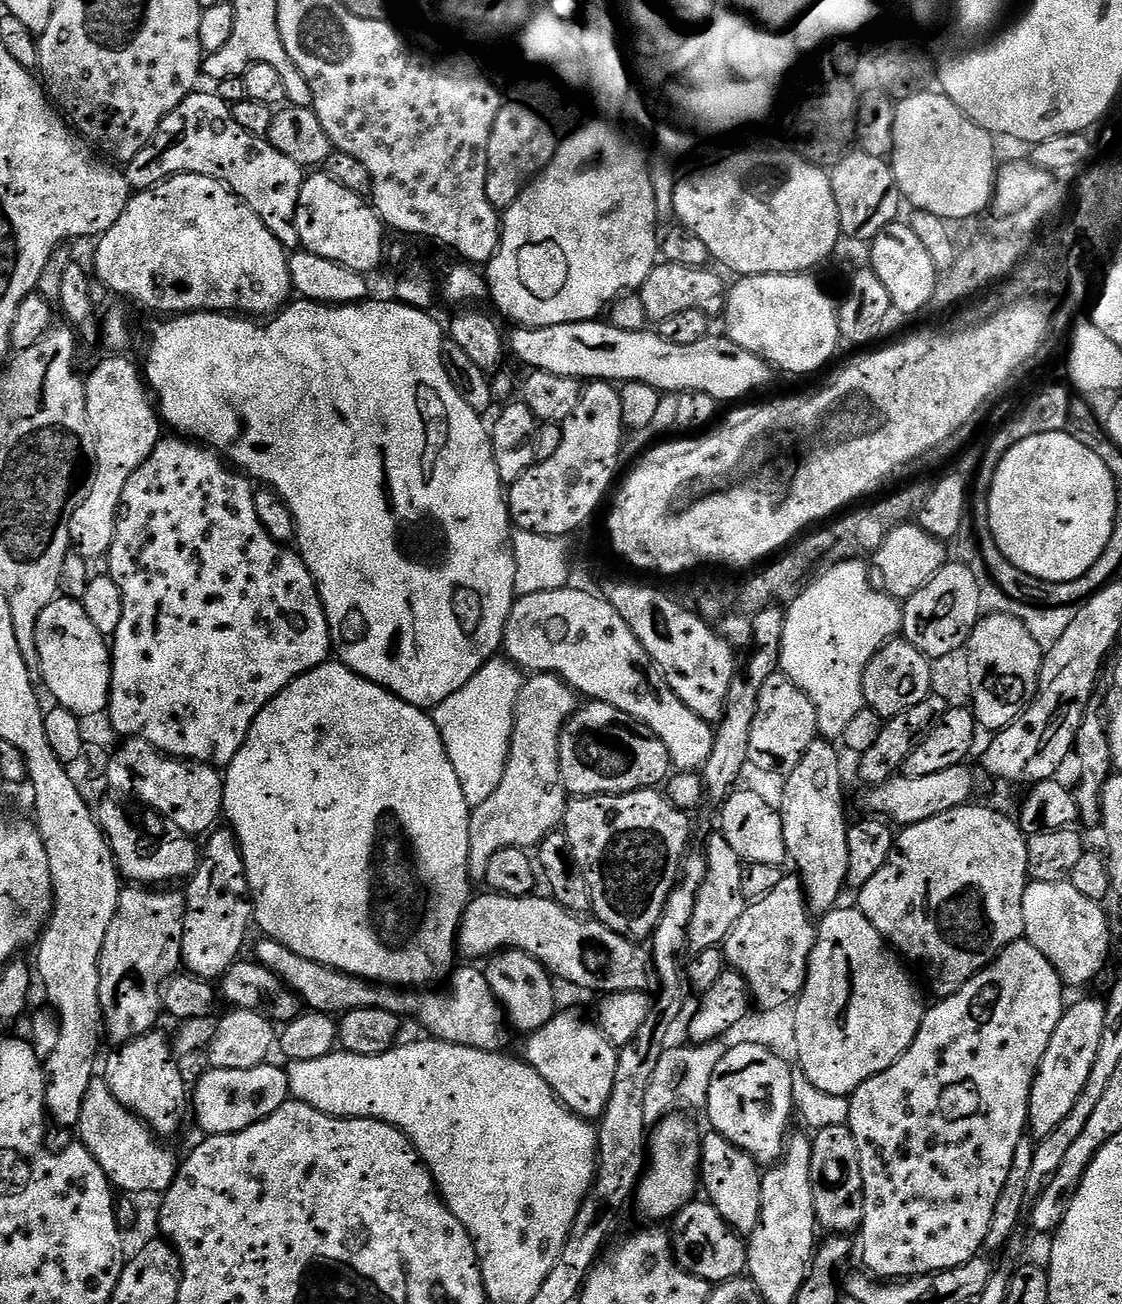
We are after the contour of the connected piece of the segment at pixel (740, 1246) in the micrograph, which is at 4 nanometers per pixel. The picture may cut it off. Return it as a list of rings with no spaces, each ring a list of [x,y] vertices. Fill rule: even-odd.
[[[693,1199],[678,1213],[674,1224],[680,1227],[680,1233],[675,1233],[672,1241],[672,1255],[681,1268],[713,1286],[745,1275],[748,1266],[747,1243],[707,1199]]]

